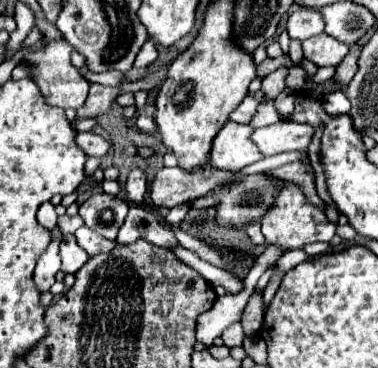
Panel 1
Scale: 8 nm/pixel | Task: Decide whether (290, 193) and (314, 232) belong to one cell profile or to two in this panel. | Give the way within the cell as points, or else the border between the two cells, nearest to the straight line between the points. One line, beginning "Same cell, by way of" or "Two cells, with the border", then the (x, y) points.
Same cell, by way of (294, 222)

